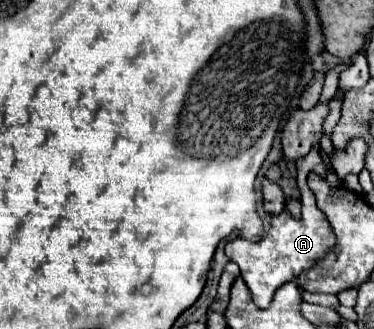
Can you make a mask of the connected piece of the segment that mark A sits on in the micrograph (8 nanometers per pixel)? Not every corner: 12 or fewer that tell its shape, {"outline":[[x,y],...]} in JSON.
{"outline":[[319,149],[296,162],[301,219],[283,211],[259,241],[225,255],[257,307],[321,261],[335,237],[306,176],[327,175]]}

